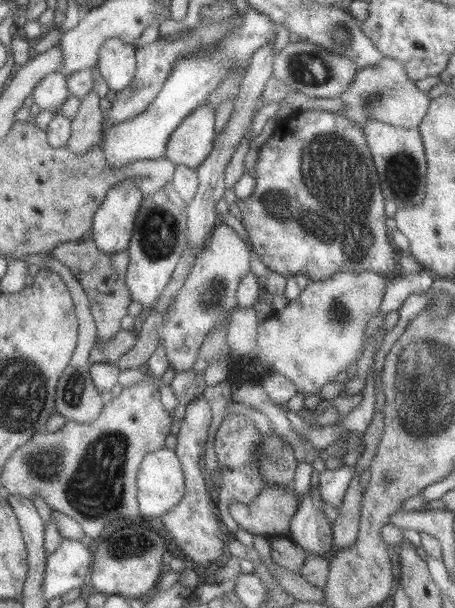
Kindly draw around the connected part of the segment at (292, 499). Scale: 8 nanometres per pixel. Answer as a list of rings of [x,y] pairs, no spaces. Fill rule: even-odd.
[[[267,484],[253,504],[234,502],[231,507],[232,515],[243,529],[254,535],[289,536],[293,517],[297,514],[302,500],[293,489],[294,487]]]

